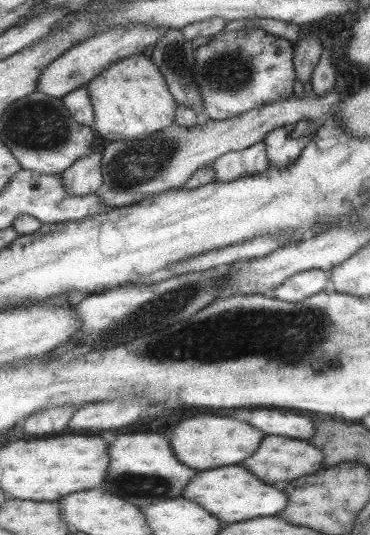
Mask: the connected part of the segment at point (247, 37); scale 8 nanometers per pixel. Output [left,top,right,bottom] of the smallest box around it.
[192,28,296,120]

